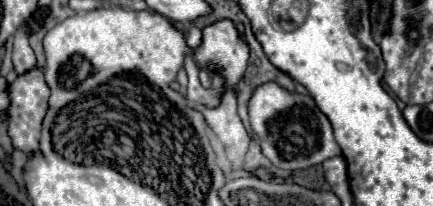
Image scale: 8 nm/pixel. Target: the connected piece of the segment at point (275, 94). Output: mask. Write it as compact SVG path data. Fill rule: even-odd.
M268 81L254 89L248 101L248 115L262 155L278 169L298 171L342 155L328 117L318 109L310 95L300 95L280 87L274 81Z

